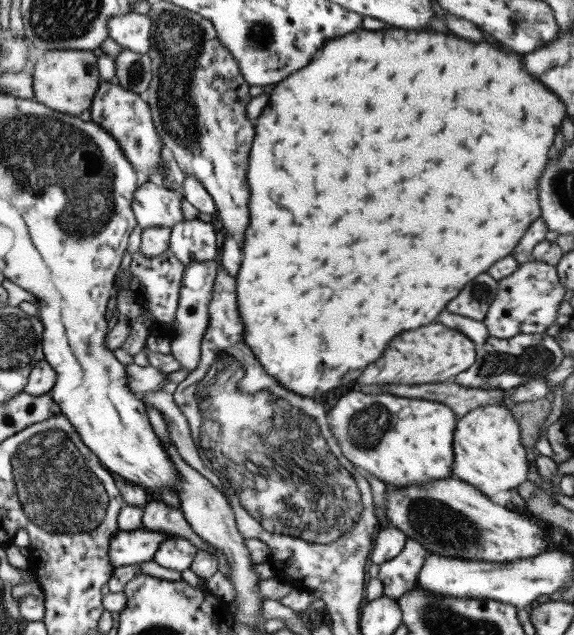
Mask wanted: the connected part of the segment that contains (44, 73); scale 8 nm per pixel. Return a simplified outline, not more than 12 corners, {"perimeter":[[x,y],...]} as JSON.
{"perimeter":[[88,50],[46,51],[30,76],[33,100],[78,116],[100,83]]}

